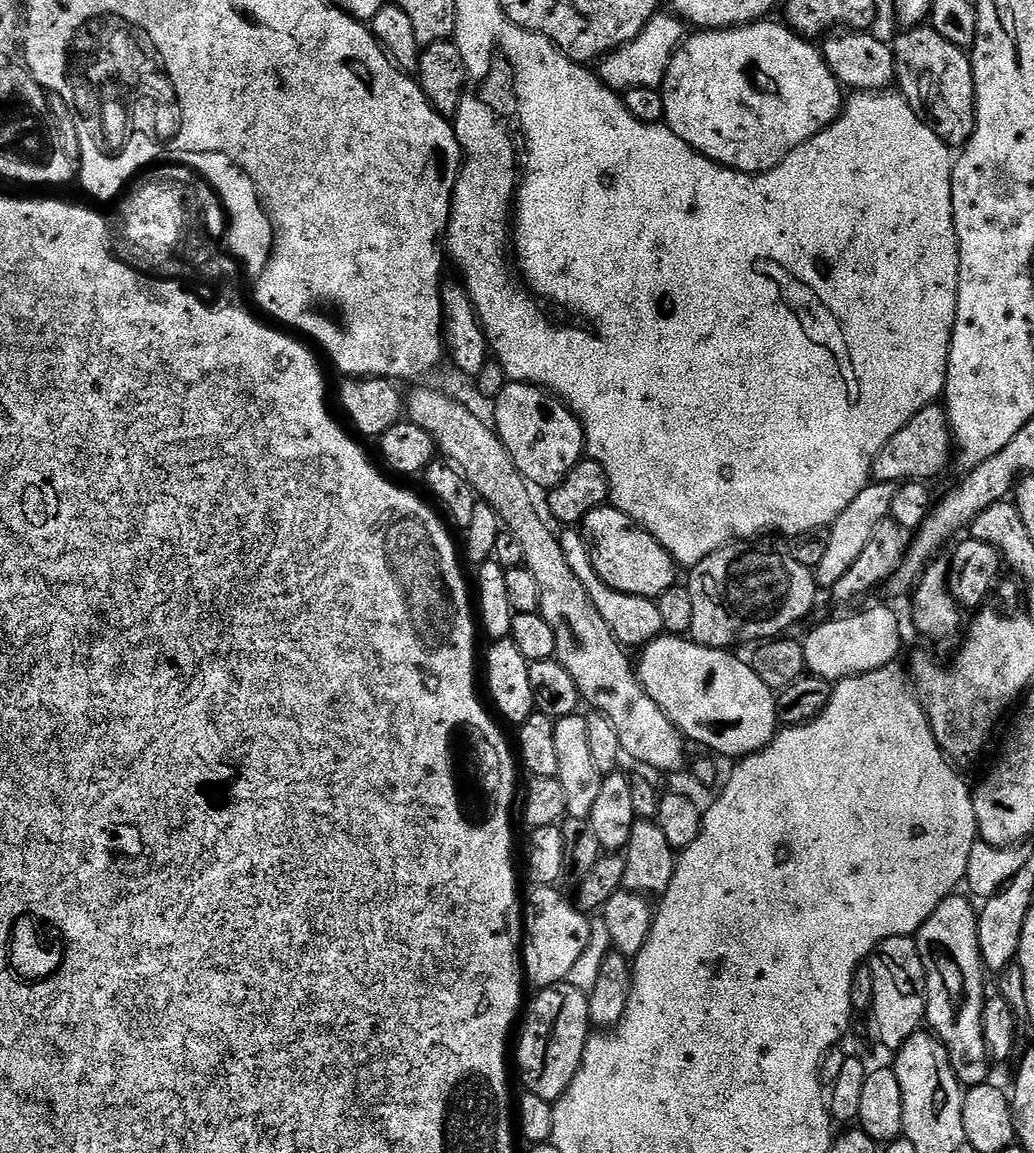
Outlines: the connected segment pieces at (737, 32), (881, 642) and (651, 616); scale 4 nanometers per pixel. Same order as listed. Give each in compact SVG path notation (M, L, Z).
M757 22L744 24L741 28L721 28L719 30L700 30L689 35L676 49L670 66L664 75L662 91L664 94L664 118L663 123L682 142L686 142L696 152L700 152L707 160L713 160L715 164L721 164L724 168L733 168L735 172L769 172L774 166L778 166L792 153L793 148L806 143L810 138L817 136L823 128L829 128L840 117L840 113L846 103L842 85L832 75L830 66L826 66L824 53L815 43L809 42L803 36L797 36L791 28L780 24L768 24L772 22Z
M868 608L841 620L820 624L808 637L803 637L806 669L811 675L829 682L861 676L893 663L900 652L900 620L888 608Z
M561 531L558 539L562 546L562 555L566 558L570 570L574 570L578 582L582 582L582 590L586 590L586 594L590 594L590 602L594 602L602 622L606 622L606 626L610 626L614 638L620 645L628 650L633 650L632 648L640 650L643 649L645 644L665 635L665 630L662 626L662 614L658 610L655 599L646 596L622 594L610 586L606 586L606 582L602 582L602 578L598 578L598 574L590 562L588 547L579 531Z

